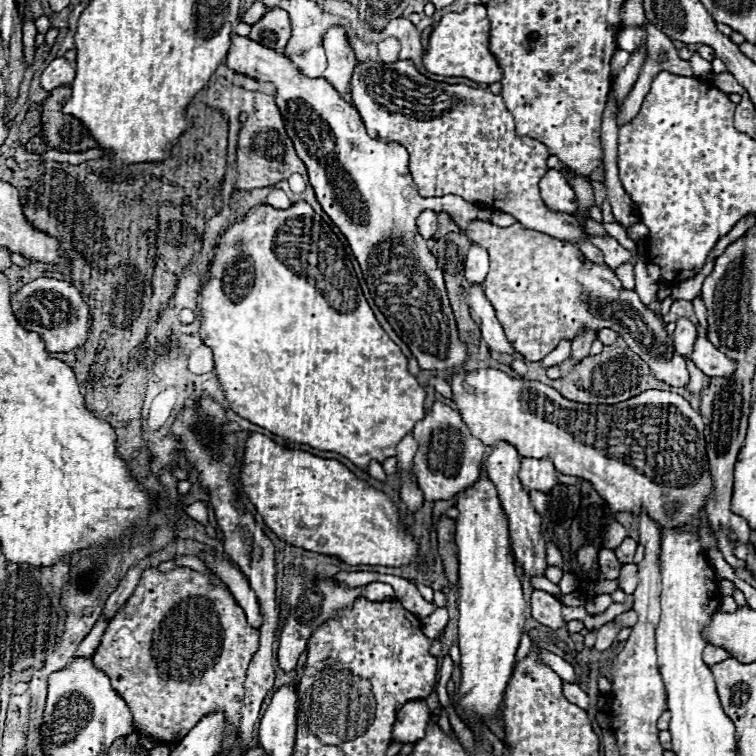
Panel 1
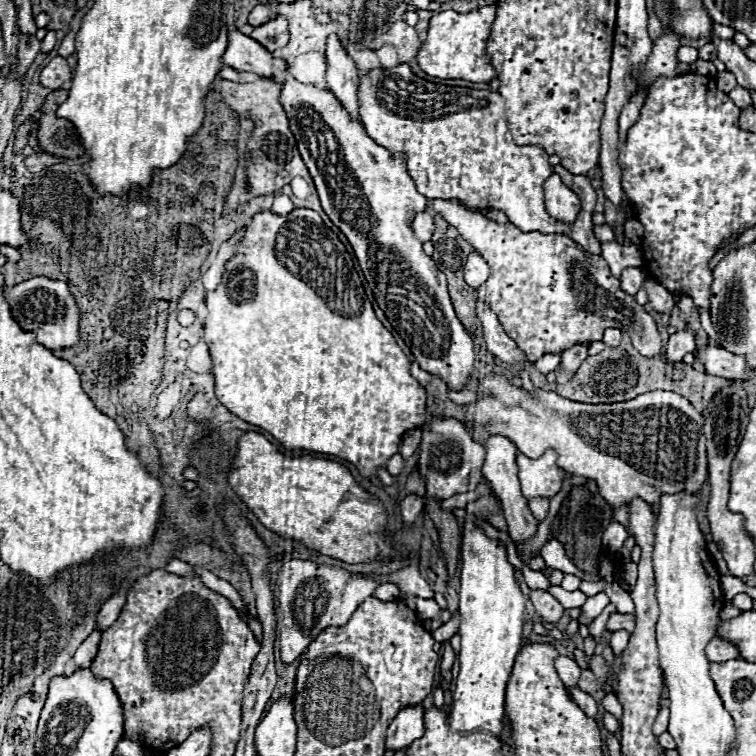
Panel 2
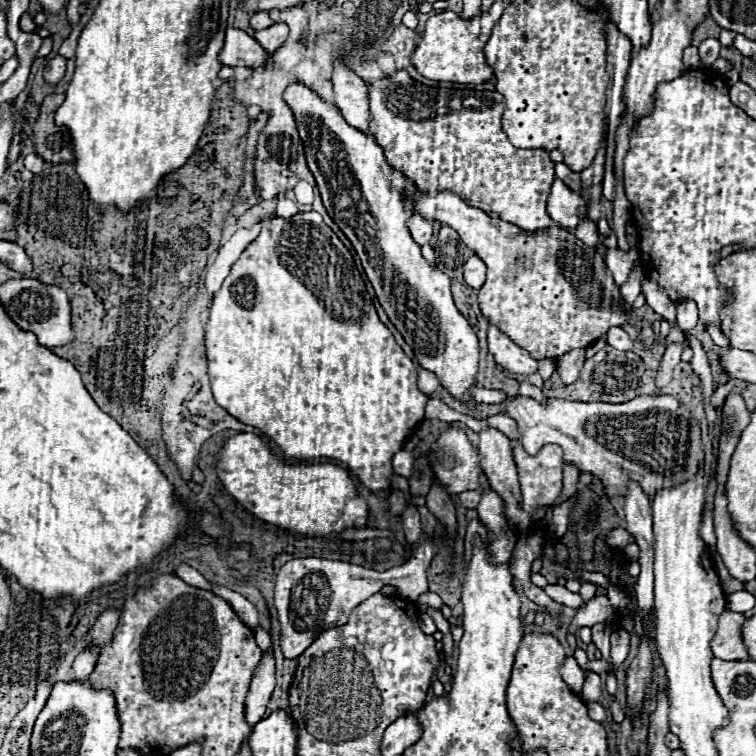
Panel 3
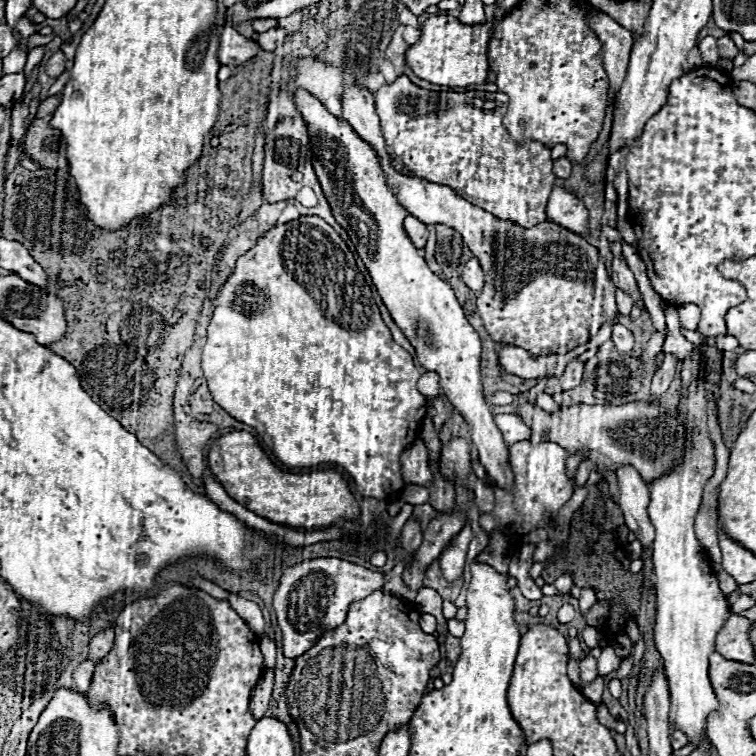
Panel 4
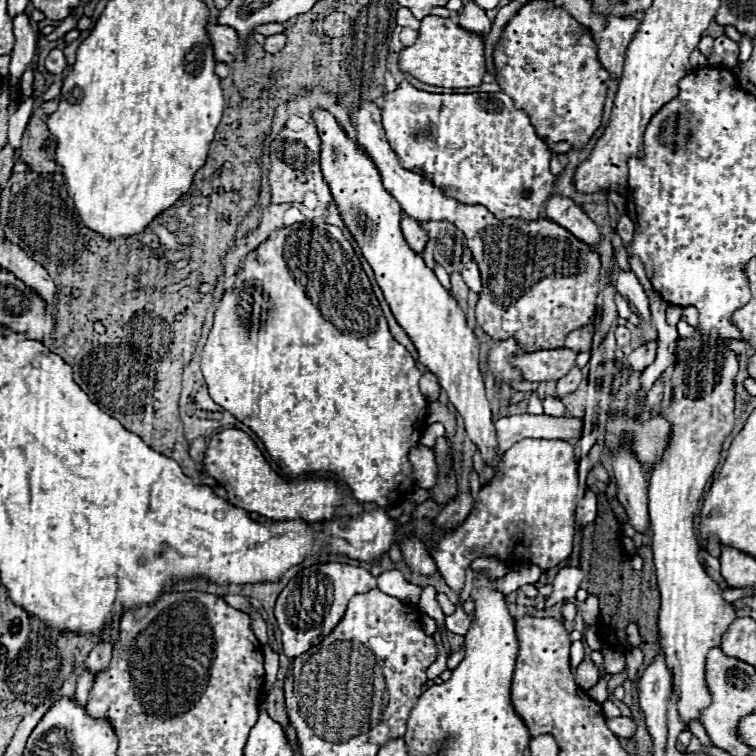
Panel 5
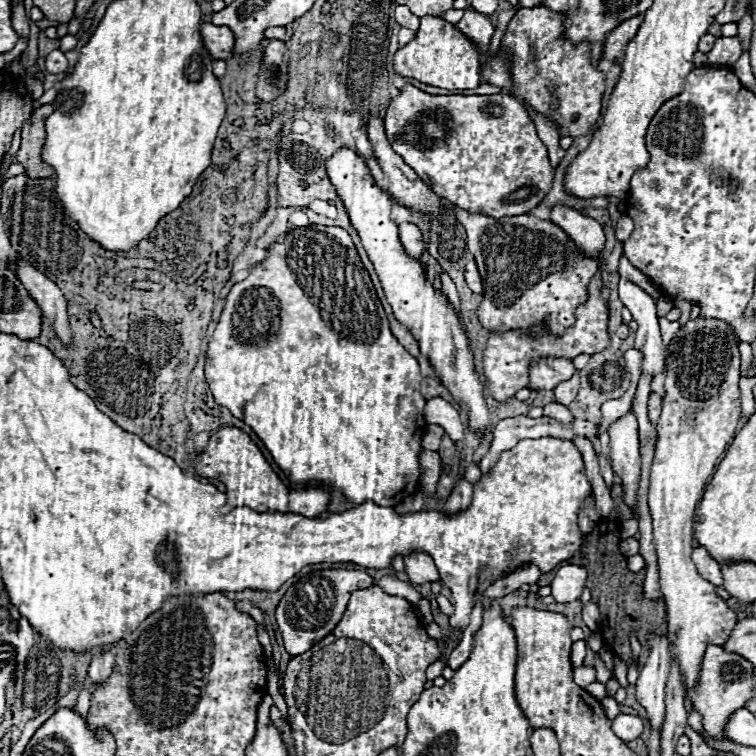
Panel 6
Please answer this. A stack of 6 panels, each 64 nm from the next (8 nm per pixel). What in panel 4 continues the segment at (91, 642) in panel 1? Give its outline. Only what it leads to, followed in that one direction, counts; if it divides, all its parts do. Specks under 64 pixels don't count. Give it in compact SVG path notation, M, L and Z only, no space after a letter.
M84 660L78 668L76 668L76 672L74 672L74 682L76 682L76 690L80 692L80 694L84 694L88 688L90 688L90 682L92 682L92 674L94 674L94 662L90 662L90 660Z

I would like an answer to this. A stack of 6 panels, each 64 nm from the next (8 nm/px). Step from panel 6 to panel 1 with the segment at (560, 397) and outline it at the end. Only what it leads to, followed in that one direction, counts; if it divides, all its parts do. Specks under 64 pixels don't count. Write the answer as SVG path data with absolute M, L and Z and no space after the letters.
M586 330L586 332L578 334L578 336L572 340L570 360L580 362L582 358L586 358L586 356L588 356L588 352L590 352L590 346L592 346L592 342L594 342L594 340L596 340L596 334L594 334L594 332L590 332L590 330Z

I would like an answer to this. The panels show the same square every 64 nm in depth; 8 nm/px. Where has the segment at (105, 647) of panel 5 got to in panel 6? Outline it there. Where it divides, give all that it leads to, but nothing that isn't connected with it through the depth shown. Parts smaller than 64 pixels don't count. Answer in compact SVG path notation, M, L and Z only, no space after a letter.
M102 652L92 658L92 664L88 668L88 680L92 686L108 682L114 666L114 654L112 652Z

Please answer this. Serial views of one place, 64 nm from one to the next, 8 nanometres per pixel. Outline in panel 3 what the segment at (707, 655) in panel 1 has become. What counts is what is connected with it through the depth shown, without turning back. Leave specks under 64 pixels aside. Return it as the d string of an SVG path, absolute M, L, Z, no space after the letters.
M726 610L720 616L718 632L714 640L710 642L710 648L716 658L722 658L722 660L748 660L750 658L742 640L744 620L746 618L742 614L732 612L732 610Z

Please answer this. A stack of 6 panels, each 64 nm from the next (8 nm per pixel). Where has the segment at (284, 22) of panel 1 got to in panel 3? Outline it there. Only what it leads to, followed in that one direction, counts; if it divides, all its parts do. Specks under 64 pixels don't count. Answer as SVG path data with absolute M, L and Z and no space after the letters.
M280 22L280 24L272 24L270 28L256 30L256 36L254 38L262 44L262 48L266 52L274 52L274 50L278 50L284 44L286 36L288 36L288 26Z

